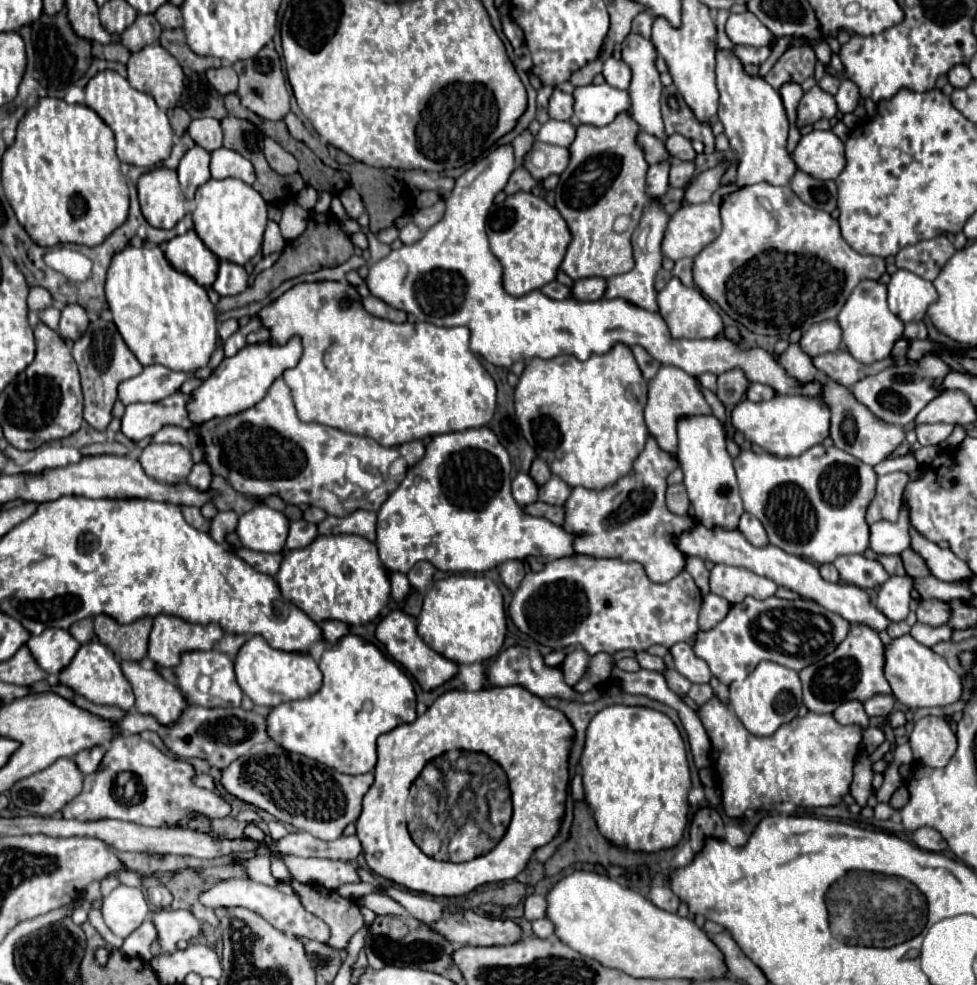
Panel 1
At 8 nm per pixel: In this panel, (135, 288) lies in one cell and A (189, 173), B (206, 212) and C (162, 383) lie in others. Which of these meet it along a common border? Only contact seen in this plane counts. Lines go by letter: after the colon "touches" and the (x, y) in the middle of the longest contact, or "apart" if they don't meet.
A: apart
B: apart
C: touches (167, 367)

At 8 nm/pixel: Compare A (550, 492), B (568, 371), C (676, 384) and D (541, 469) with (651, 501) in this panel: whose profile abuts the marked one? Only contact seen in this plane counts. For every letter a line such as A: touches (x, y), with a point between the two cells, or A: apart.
A: touches (568, 497)
B: touches (619, 478)
C: touches (660, 447)
D: apart

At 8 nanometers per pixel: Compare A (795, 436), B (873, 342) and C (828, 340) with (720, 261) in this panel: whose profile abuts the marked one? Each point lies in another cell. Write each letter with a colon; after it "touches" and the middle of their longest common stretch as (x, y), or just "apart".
A: apart
B: touches (852, 291)
C: touches (819, 322)

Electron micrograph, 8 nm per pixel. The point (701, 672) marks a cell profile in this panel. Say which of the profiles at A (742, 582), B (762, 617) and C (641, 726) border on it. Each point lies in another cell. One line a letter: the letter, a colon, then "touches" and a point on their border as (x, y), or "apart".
A: apart
B: touches (702, 660)
C: apart

